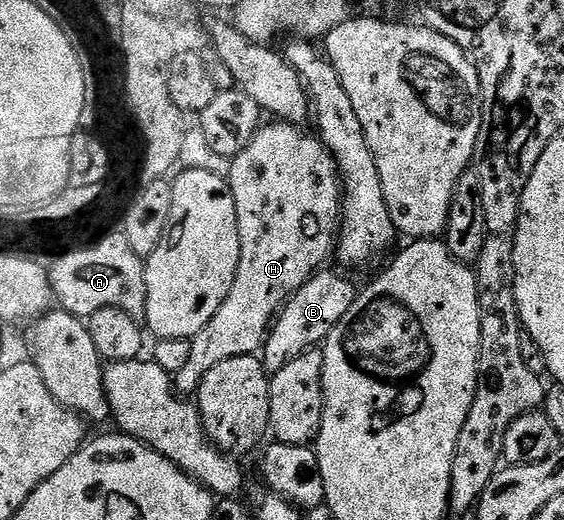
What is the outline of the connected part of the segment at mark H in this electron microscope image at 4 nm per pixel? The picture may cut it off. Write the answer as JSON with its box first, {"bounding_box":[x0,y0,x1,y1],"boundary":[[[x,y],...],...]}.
{"bounding_box":[173,119,343,395],"boundary":[[[278,119],[270,123],[272,125],[260,127],[253,143],[249,143],[249,147],[245,147],[245,151],[230,162],[229,184],[233,203],[237,207],[237,227],[241,239],[239,266],[233,287],[229,287],[229,295],[225,295],[225,303],[221,303],[217,315],[201,327],[197,336],[191,338],[189,364],[173,375],[175,388],[183,395],[198,394],[205,375],[209,375],[217,363],[258,354],[279,310],[287,304],[287,298],[320,272],[326,266],[323,264],[327,256],[330,253],[332,256],[337,249],[343,215],[343,183],[331,150],[314,132],[306,133],[306,128]]]}

